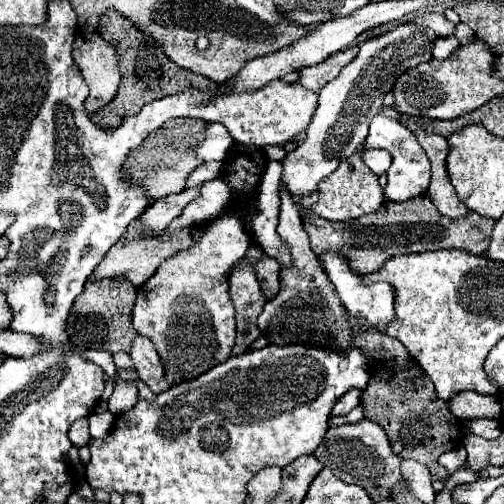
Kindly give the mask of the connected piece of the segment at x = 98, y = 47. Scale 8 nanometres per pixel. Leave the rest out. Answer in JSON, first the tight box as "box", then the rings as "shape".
{"box":[74,32,120,114],"shape":[[[98,32],[80,34],[74,42],[74,60],[90,86],[90,94],[84,102],[90,114],[106,106],[120,84],[120,58],[116,46],[100,38]]]}

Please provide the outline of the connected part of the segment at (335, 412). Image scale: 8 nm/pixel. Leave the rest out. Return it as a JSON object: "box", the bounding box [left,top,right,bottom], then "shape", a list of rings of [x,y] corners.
{"box":[332,390,362,416],"shape":[[[348,390],[344,396],[340,396],[332,408],[332,416],[342,416],[352,412],[360,404],[360,394],[362,394],[360,390]]]}

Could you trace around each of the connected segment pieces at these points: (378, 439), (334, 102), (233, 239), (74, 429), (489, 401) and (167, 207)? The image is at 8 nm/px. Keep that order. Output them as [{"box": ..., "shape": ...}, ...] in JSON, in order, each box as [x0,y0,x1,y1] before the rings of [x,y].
[{"box":[314,420,402,490],"shape":[[[360,420],[356,424],[344,424],[344,426],[330,426],[322,444],[316,448],[314,456],[326,464],[340,480],[348,484],[358,484],[364,490],[368,488],[396,488],[400,486],[402,472],[400,472],[400,462],[402,458],[392,452],[390,442],[386,438],[386,432],[370,420]]]},{"box":[282,22,434,214],"shape":[[[414,22],[392,26],[388,32],[362,42],[356,58],[342,68],[338,78],[320,90],[318,108],[308,126],[306,138],[282,160],[282,184],[290,192],[300,214],[308,214],[308,210],[302,208],[302,198],[314,194],[318,182],[332,174],[342,160],[350,158],[350,154],[362,146],[368,126],[382,110],[382,100],[394,88],[396,78],[404,74],[404,70],[410,70],[432,58],[434,40],[434,30],[428,30],[426,26]]]},{"box":[132,214,250,384],"shape":[[[224,214],[216,218],[188,250],[164,260],[160,268],[138,286],[132,324],[138,334],[154,342],[164,360],[166,378],[172,384],[192,380],[230,358],[236,326],[234,306],[228,294],[228,276],[248,246],[250,238],[244,234],[242,222],[234,214]]]},{"box":[68,418,90,446],"shape":[[[86,418],[76,420],[76,422],[70,426],[68,438],[72,440],[72,444],[74,444],[74,446],[86,446],[86,444],[88,444],[88,440],[90,440],[90,432],[88,432],[88,420],[86,420]]]},{"box":[450,392,500,420],"shape":[[[460,392],[450,398],[452,414],[462,420],[474,418],[498,418],[500,416],[500,398],[484,396],[478,392]]]},{"box":[140,186,200,232],"shape":[[[200,186],[194,190],[182,190],[180,194],[172,194],[156,200],[144,214],[140,216],[142,228],[146,232],[162,232],[174,218],[184,210],[188,202],[192,202],[200,194]]]}]

